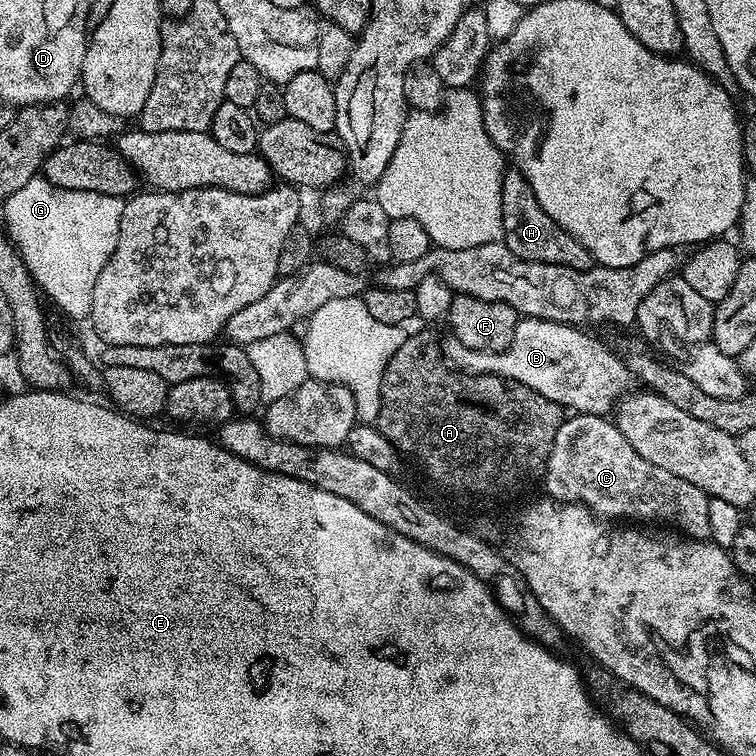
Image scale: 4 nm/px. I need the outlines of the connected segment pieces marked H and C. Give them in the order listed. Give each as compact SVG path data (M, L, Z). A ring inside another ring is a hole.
M509 167L502 178L502 230L504 239L502 243L518 258L529 260L530 262L546 262L554 266L570 266L574 270L586 270L593 267L594 261L590 250L582 246L542 206L538 203L538 198L534 198L534 190L530 182L515 168Z
M569 415L554 438L548 464L542 473L543 480L544 488L548 491L545 493L551 499L559 500L561 504L583 504L609 522L652 522L652 519L656 519L657 525L671 526L693 540L710 537L709 496L694 486L694 482L686 482L686 478L678 478L670 474L670 470L662 470L662 466L646 462L646 458L642 458L642 454L638 454L638 450L634 450L626 438L622 438L622 430L618 430L608 416Z

